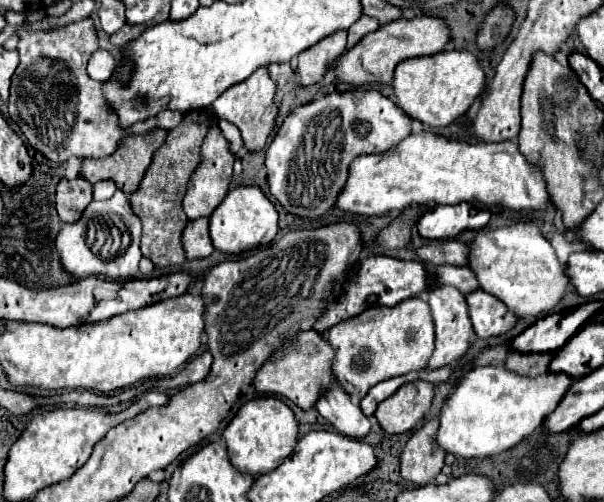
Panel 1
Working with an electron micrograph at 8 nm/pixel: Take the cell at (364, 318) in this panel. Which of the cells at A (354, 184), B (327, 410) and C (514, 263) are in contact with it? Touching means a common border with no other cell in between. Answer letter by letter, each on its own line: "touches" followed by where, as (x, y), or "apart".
A: apart
B: touches (342, 388)
C: apart

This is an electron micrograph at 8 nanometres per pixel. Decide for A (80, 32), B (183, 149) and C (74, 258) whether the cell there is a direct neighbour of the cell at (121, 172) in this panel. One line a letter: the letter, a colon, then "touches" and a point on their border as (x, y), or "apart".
A: touches (107, 155)
B: touches (150, 164)
C: touches (123, 191)

